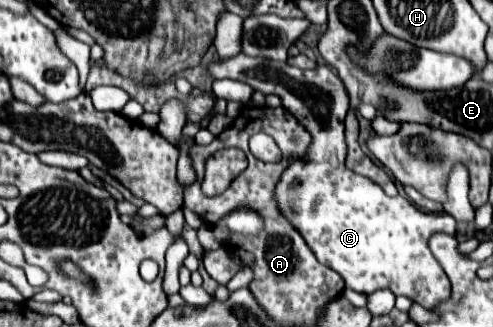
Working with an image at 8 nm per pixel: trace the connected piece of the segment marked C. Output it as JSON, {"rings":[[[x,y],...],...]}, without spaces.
{"rings":[[[237,53],[235,57],[229,59],[209,61],[207,71],[213,79],[237,79],[265,95],[277,93],[283,101],[283,107],[289,113],[293,113],[313,135],[313,145],[309,153],[303,159],[293,161],[285,169],[277,185],[279,209],[305,237],[315,257],[345,279],[347,289],[365,295],[377,289],[391,289],[395,295],[405,295],[411,301],[423,305],[425,309],[433,309],[439,301],[449,297],[451,293],[449,279],[443,273],[439,261],[433,257],[429,249],[429,239],[435,233],[447,233],[455,237],[457,221],[447,213],[425,213],[401,195],[387,197],[387,193],[383,193],[383,189],[379,189],[379,185],[375,185],[371,179],[355,175],[345,167],[347,145],[343,137],[343,121],[349,109],[349,93],[339,75],[329,65],[317,65],[315,69],[301,71],[297,67],[291,67],[287,61],[267,61],[263,57],[247,57],[245,53]]]}

